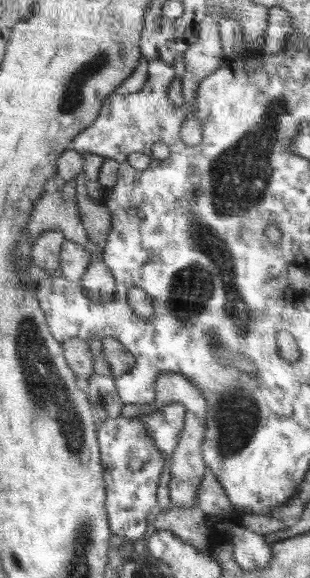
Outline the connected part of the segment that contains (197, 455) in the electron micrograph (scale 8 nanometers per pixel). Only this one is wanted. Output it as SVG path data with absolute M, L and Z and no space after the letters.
M166 373L156 379L154 385L156 391L155 399L150 404L125 404L121 411L121 416L133 418L139 415L151 415L153 411L165 409L167 405L173 403L181 403L187 414L184 417L184 426L172 457L163 466L158 488L155 505L163 508L171 508L171 505L178 508L188 508L189 506L199 505L202 502L198 497L197 490L199 489L203 473L205 473L205 462L202 458L203 440L205 433L205 419L207 417L207 400L200 392L199 386L195 385L188 377L176 373Z

